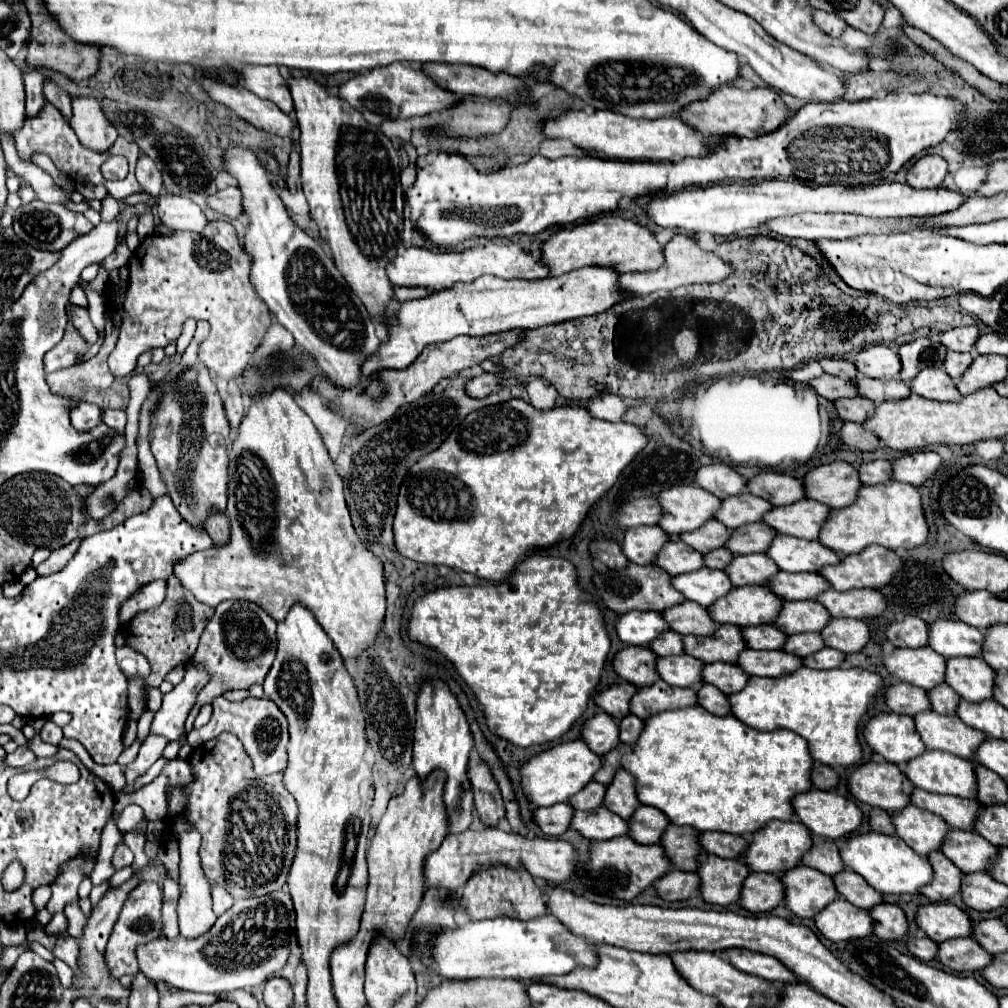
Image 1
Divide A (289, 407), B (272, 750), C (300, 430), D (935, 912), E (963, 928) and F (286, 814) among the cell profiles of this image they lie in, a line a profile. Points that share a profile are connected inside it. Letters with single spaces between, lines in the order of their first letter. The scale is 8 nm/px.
A C
B
D E
F

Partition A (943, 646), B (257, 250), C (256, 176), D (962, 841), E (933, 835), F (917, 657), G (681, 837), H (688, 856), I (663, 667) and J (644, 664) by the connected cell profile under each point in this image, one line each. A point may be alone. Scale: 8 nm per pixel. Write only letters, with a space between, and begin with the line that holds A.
A
B C
D
E
F
G H
I
J

